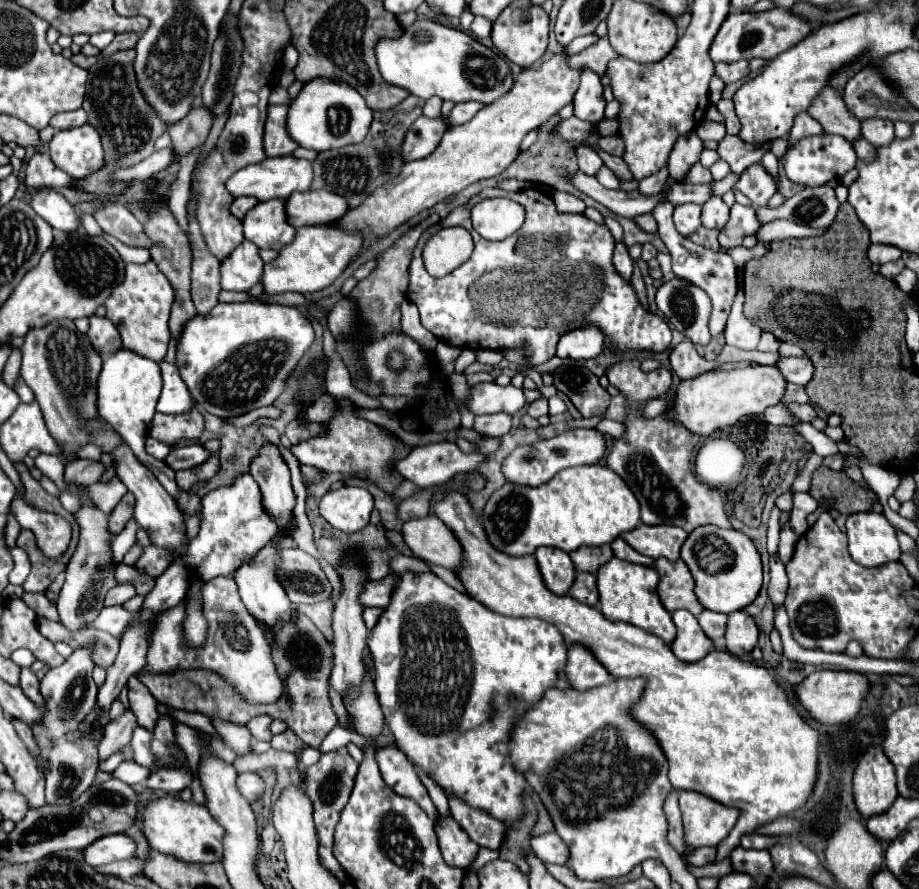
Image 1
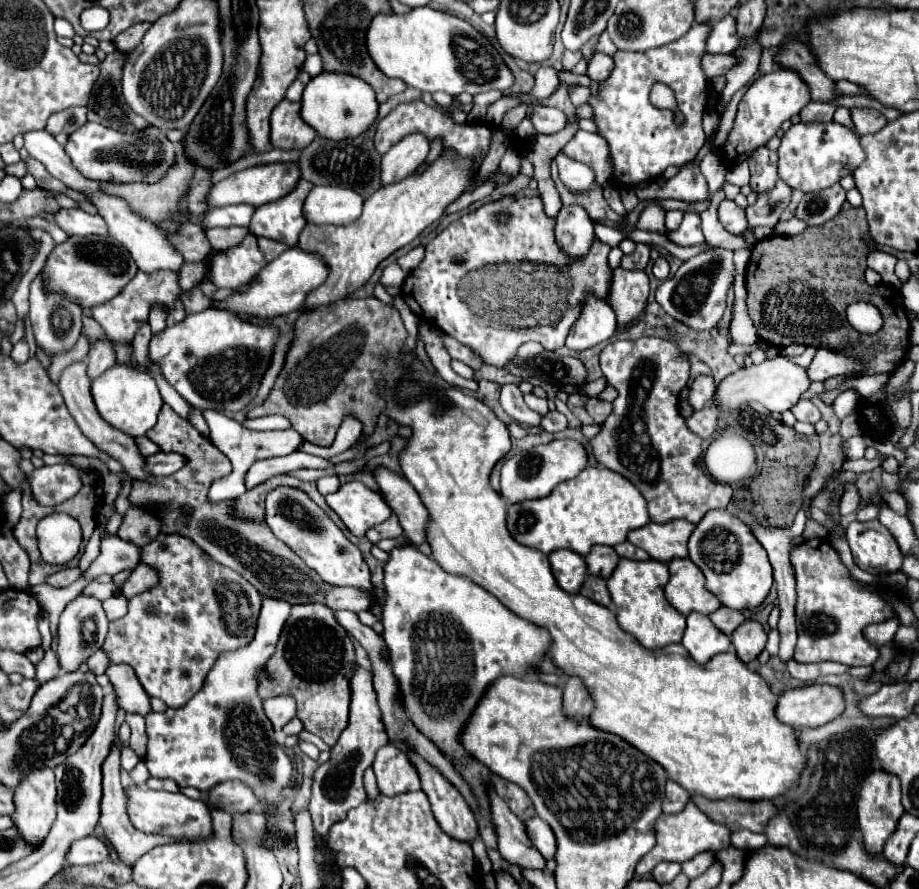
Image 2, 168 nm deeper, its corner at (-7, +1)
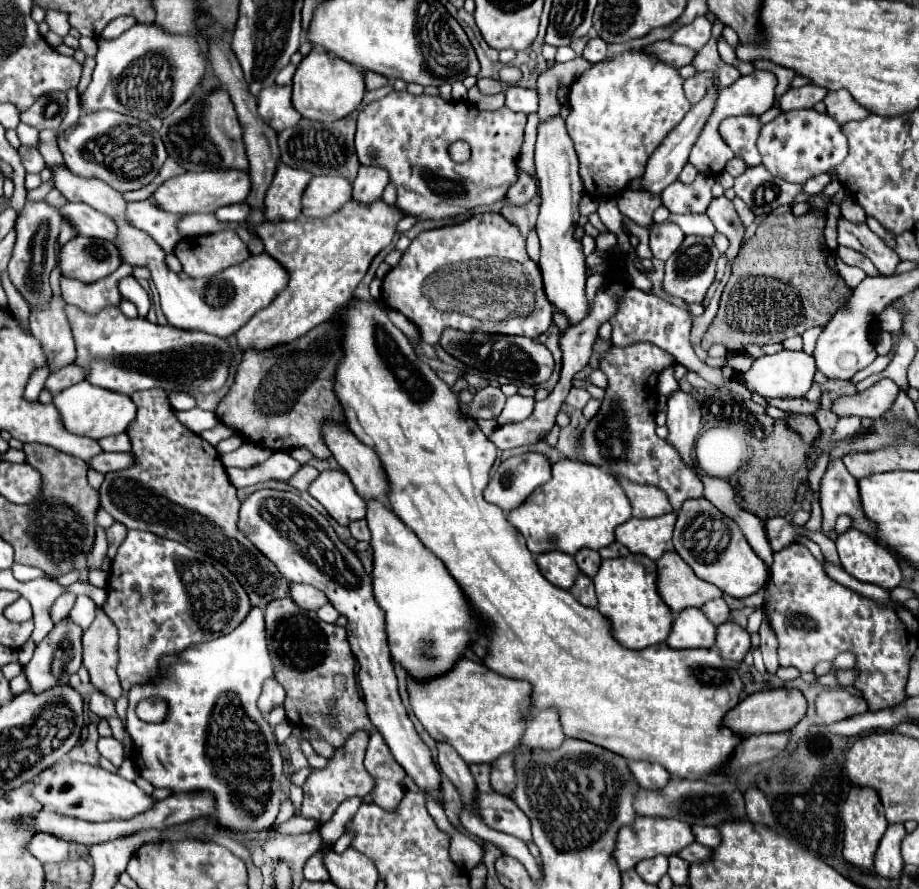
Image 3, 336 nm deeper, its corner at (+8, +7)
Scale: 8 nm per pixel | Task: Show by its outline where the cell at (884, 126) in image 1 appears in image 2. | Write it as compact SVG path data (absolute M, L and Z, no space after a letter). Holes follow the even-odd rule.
M853 107L851 119L853 119L855 133L859 133L859 137L867 135L867 133L875 133L887 123L885 115L879 113L877 109L871 109L871 107Z

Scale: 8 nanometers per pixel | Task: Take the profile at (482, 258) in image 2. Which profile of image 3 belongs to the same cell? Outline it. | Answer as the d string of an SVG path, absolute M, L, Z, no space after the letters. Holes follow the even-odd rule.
M480 213L480 215L472 215L466 221L458 223L458 225L446 225L446 227L438 227L438 229L428 229L422 231L406 249L406 253L402 255L400 263L390 269L390 273L384 277L384 285L382 285L382 301L390 307L400 311L402 315L406 315L414 325L420 327L422 339L430 345L438 345L442 339L444 329L456 329L462 333L502 333L502 335L522 335L528 339L536 339L538 335L542 335L544 331L548 331L548 327L552 325L552 305L544 293L544 283L542 283L542 271L540 267L528 257L526 253L526 239L520 233L516 223L510 223L506 217L502 217L500 213Z

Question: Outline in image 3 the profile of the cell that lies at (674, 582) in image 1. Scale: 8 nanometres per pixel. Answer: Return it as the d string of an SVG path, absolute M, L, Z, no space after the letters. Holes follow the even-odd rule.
M666 551L656 565L658 595L672 609L672 613L678 613L686 607L702 607L706 601L722 597L718 587L698 579L690 565L684 563L676 551Z

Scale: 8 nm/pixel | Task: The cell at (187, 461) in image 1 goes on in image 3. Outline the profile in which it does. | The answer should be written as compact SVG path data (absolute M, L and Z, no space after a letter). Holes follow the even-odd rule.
M100 453L90 463L90 467L94 467L96 471L102 471L102 473L128 469L132 465L136 465L136 457L132 453Z

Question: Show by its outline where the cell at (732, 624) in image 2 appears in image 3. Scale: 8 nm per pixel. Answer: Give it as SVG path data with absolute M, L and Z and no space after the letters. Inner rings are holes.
M720 597L720 599L712 599L708 603L702 605L702 613L714 623L714 625L720 625L720 623L726 623L728 617L730 617L730 611L728 611L728 605L726 601Z

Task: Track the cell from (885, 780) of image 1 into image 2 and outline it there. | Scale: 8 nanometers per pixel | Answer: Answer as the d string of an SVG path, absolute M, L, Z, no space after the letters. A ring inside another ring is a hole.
M873 771L859 793L859 801L857 801L857 819L859 819L859 829L863 833L863 843L867 853L871 855L881 855L883 853L883 845L885 841L891 837L891 833L897 827L899 817L903 815L903 805L901 805L901 785L899 779L891 773L885 771Z

